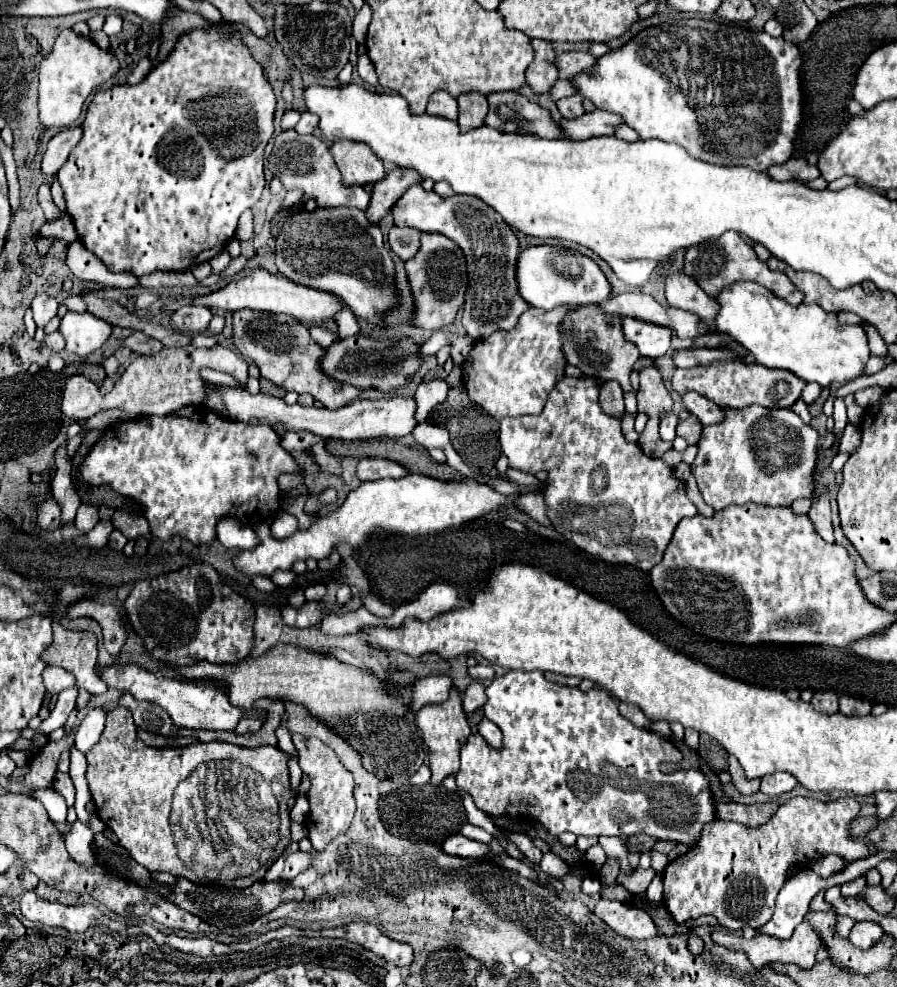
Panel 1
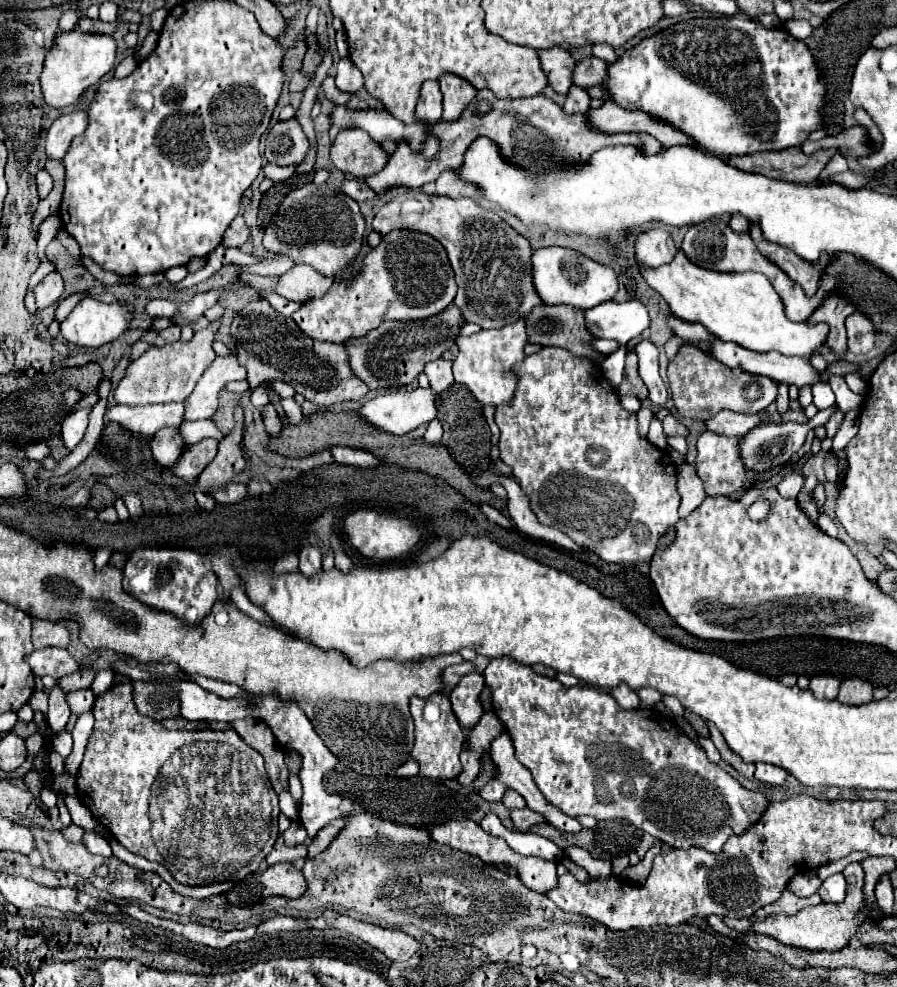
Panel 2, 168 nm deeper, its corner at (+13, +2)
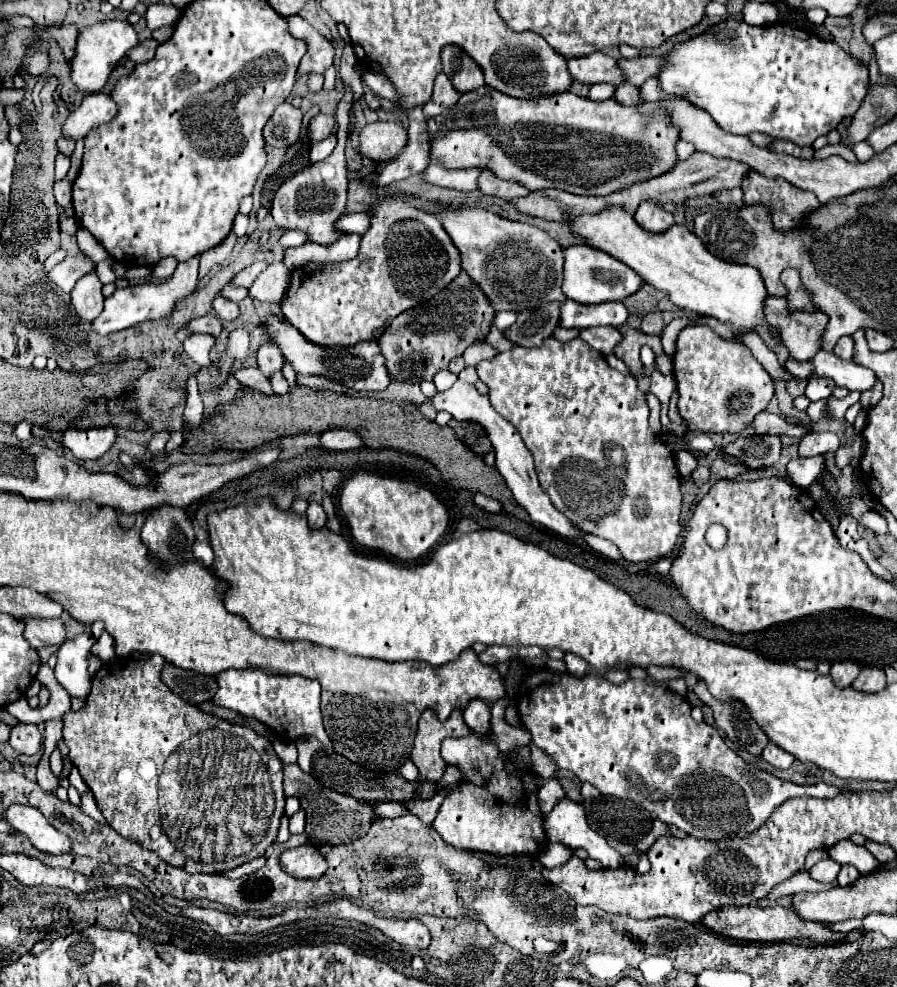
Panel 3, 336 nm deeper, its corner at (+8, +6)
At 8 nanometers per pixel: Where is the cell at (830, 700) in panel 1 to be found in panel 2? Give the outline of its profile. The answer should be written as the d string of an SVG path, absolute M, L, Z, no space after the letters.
M816 676L810 680L810 690L814 692L816 698L826 698L832 700L838 696L840 690L840 680L834 676Z

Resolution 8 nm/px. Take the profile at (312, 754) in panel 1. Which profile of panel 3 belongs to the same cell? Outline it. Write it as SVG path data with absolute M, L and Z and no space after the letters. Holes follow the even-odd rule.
M225 670L215 680L217 680L217 692L213 696L215 706L223 706L243 716L255 718L267 724L269 728L275 728L275 732L283 732L287 738L315 736L323 744L323 748L329 748L331 742L323 728L319 710L321 686L317 684L317 680L309 680L303 676L265 674L259 670ZM277 726L281 726L281 730L277 730Z

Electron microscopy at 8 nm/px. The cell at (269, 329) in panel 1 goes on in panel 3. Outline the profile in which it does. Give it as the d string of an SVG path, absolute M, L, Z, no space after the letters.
M267 316L267 322L261 324L265 328L265 332L269 334L269 342L275 344L283 358L287 362L291 362L293 370L297 376L325 376L329 380L335 380L339 384L345 384L347 390L351 392L381 392L385 390L391 380L389 374L385 372L385 360L377 348L375 342L365 340L353 346L333 346L333 348L325 348L325 346L317 346L309 340L305 340L305 336L301 336L297 332L297 328L293 328L287 320L283 320L281 316Z

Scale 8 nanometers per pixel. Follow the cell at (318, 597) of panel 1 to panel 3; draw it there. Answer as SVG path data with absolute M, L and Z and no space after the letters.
M309 504L309 508L307 508L307 520L309 520L309 526L311 526L313 530L325 528L327 516L325 516L325 512L323 512L323 506L321 506L321 504Z

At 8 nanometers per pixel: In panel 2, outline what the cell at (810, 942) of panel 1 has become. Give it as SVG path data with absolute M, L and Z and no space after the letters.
M854 862L844 868L843 874L847 882L846 898L840 904L832 904L834 916L802 916L802 910L794 916L772 914L762 922L752 926L752 932L772 936L788 946L798 946L804 950L836 950L848 944L848 940L856 934L858 926L868 920L870 906L864 900L864 870L860 862Z

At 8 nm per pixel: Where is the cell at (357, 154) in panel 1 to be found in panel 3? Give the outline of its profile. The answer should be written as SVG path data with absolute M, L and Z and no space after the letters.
M397 122L365 124L359 132L359 156L387 164L395 160L407 142L407 130Z

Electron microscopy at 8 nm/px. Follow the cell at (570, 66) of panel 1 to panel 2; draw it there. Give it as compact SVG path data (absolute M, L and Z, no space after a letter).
M600 58L580 60L576 64L576 70L574 70L574 82L582 88L600 86L608 78L608 66L610 64L606 60L600 60Z

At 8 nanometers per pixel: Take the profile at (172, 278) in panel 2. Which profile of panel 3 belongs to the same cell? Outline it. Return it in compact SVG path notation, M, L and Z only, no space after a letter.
M195 256L191 260L185 260L185 262L179 262L175 274L163 284L143 284L143 286L127 286L127 288L115 290L109 298L105 298L103 312L91 322L91 328L97 334L107 336L111 332L131 328L131 326L135 326L139 322L145 322L145 320L161 320L161 318L169 316L173 306L179 300L185 300L195 290L195 286L197 286L197 266L199 266L199 256Z

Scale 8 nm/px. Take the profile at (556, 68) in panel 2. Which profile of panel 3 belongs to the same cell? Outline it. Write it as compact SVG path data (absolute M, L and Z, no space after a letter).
M593 52L587 56L579 58L565 58L567 60L567 70L573 76L573 80L581 84L597 84L597 82L611 82L611 84L621 84L617 80L617 64L613 58Z

